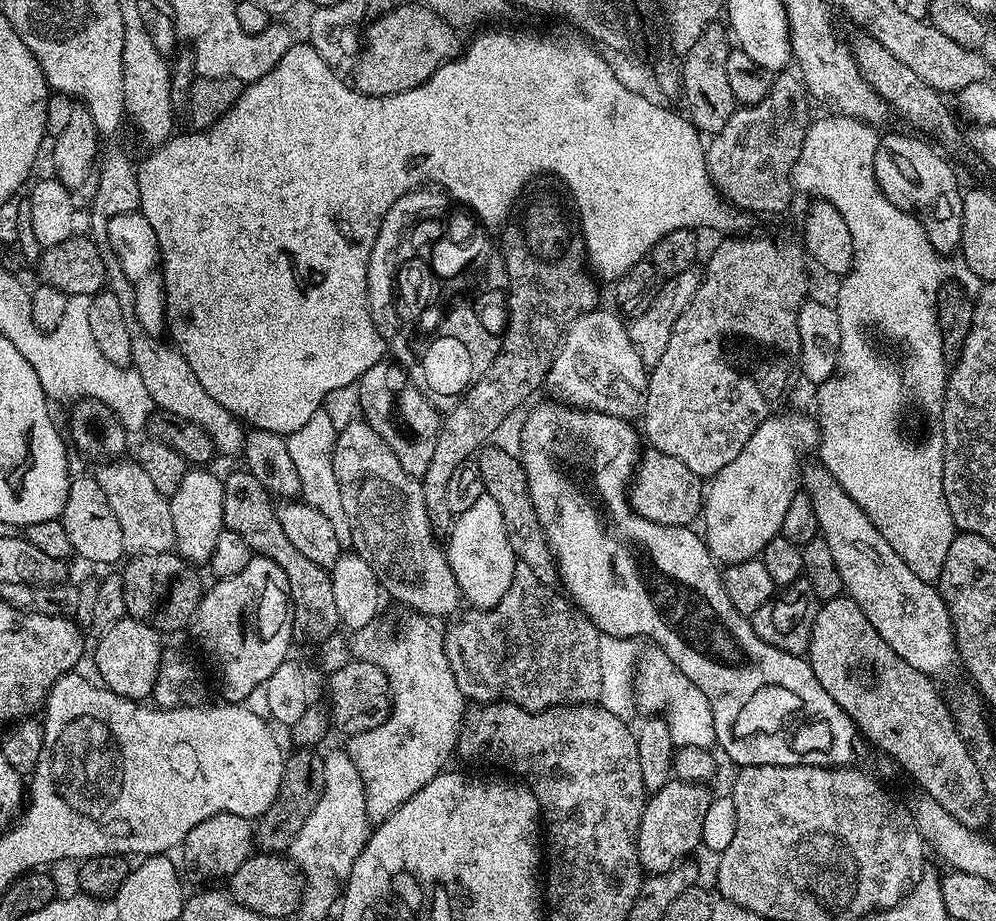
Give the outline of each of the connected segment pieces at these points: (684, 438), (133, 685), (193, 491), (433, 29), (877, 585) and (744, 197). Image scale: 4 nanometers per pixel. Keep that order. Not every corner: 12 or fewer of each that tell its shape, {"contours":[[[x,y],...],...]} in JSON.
{"contours":[[[724,238],[651,365],[653,449],[711,478],[800,363],[799,243]],[[131,618],[95,641],[99,683],[127,700],[156,691],[161,633]],[[190,468],[169,497],[177,553],[212,557],[224,527],[223,479]],[[406,2],[367,25],[354,87],[397,96],[462,51],[457,29]],[[819,462],[802,468],[847,597],[922,674],[957,667],[935,583]],[[777,73],[707,143],[712,184],[741,211],[776,214],[812,114]]]}

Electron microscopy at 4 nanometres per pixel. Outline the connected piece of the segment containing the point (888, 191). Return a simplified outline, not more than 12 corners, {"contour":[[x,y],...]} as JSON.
{"contour":[[880,136],[874,174],[941,254],[962,238],[962,188],[916,136]]}

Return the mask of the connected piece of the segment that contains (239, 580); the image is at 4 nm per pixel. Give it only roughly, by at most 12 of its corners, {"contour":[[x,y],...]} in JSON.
{"contour":[[253,555],[194,629],[221,697],[265,687],[294,640],[289,580]]}

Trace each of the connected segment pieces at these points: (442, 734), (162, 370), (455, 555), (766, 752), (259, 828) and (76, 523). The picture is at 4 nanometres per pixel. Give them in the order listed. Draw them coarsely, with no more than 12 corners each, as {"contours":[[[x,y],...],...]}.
{"contours":[[[435,619],[351,633],[391,714],[347,737],[368,819],[445,771],[466,701]],[[101,247],[107,291],[122,305],[132,367],[153,405],[239,455],[243,423],[214,401],[179,349],[150,336],[135,288]],[[487,494],[453,519],[450,570],[473,609],[493,608],[518,563]],[[538,405],[559,583],[706,694],[736,766],[853,763],[855,722],[754,634],[699,531],[632,509],[629,421]],[[289,751],[280,792],[254,828],[287,853],[324,789],[324,756]],[[95,475],[69,483],[58,519],[77,557],[125,559],[122,526]]]}

